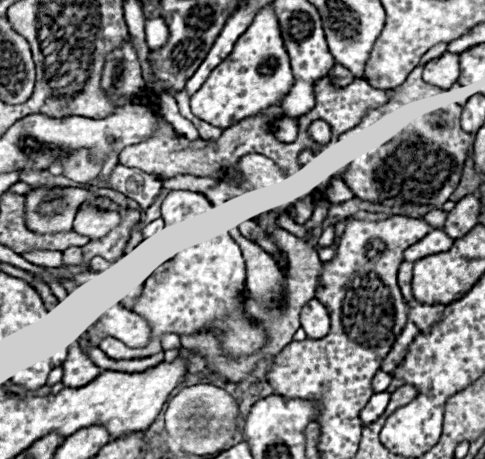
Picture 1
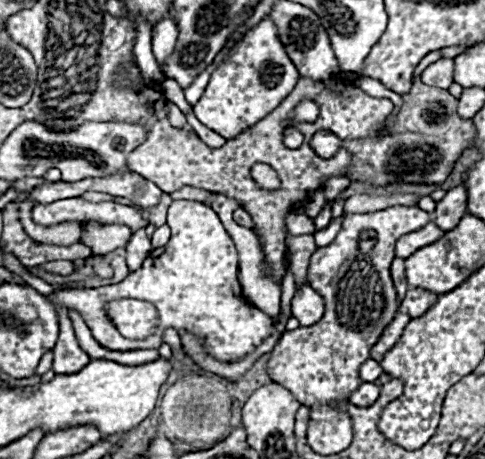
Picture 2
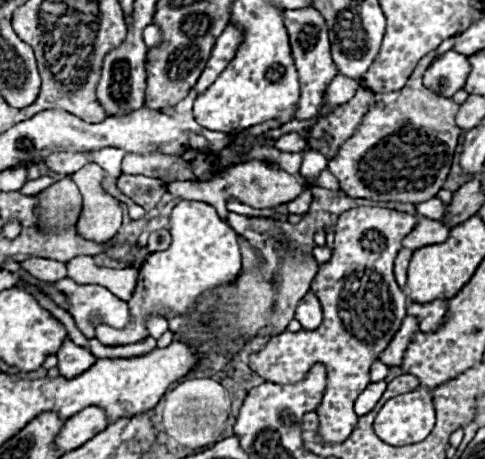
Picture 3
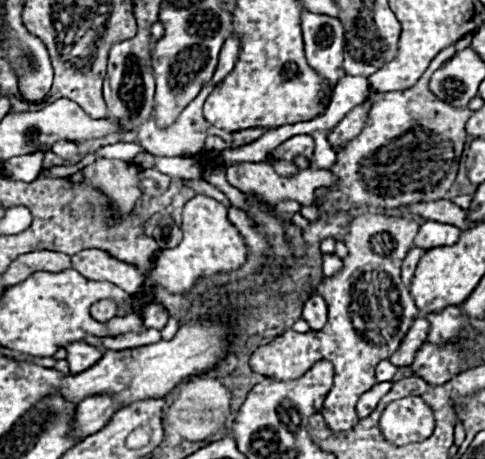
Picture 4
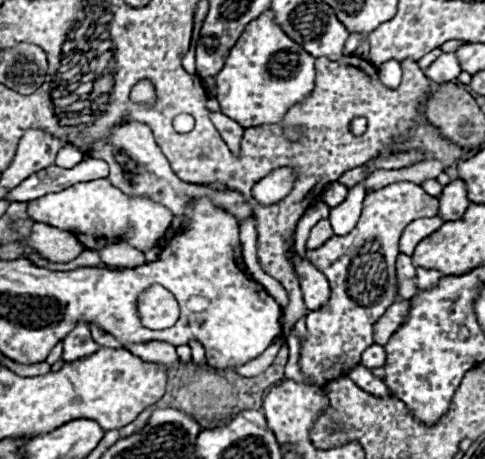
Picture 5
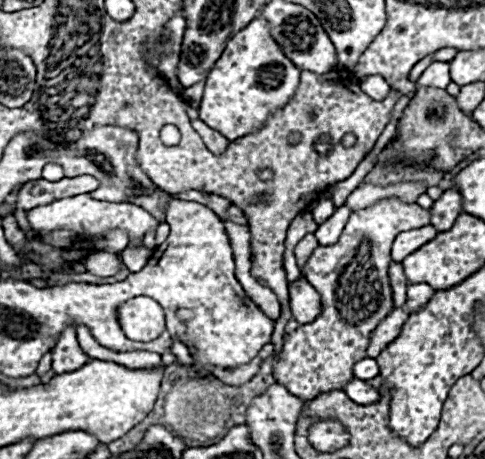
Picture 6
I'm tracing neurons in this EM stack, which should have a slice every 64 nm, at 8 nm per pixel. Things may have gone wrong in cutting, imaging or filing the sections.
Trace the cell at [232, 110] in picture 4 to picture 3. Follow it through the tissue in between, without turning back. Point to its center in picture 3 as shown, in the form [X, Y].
[262, 84]

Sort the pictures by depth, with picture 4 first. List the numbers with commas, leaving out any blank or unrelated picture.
4, 3, 1, 2, 6, 5

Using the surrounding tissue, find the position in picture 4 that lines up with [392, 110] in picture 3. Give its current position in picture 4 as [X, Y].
[403, 112]

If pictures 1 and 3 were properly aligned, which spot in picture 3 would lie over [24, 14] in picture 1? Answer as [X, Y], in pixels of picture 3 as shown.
[28, 21]

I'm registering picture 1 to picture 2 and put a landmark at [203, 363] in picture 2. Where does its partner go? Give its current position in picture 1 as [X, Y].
[208, 372]

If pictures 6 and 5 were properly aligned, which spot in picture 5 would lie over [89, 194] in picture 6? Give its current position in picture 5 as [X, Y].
[101, 182]

